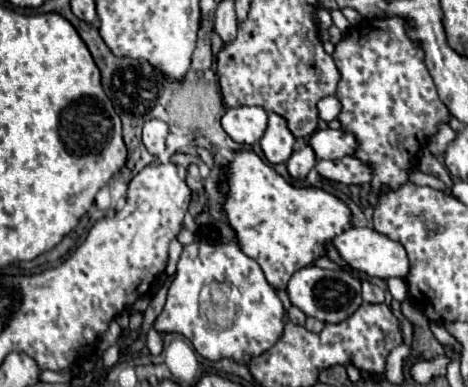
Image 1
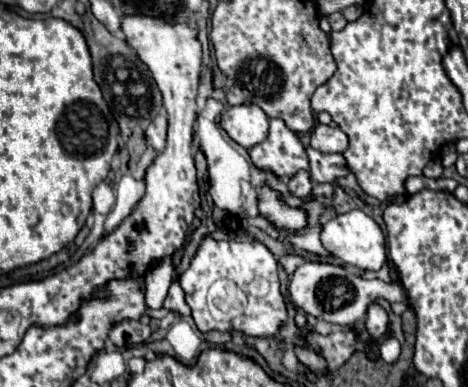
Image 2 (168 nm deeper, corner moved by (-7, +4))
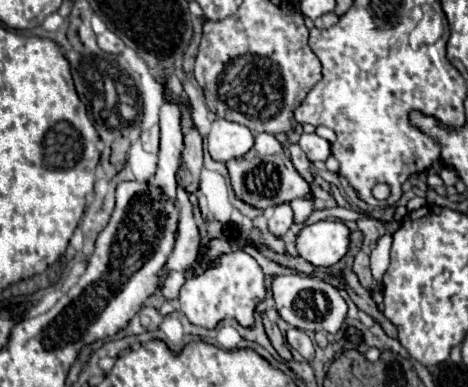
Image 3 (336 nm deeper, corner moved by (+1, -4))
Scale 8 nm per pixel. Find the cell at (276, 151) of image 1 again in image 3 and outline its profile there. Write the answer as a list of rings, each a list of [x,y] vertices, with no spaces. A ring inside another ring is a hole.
[[[258,134],[252,150],[244,154],[242,158],[228,160],[226,162],[228,172],[230,172],[230,182],[236,192],[236,196],[256,208],[270,208],[276,204],[290,202],[294,198],[312,198],[310,186],[302,180],[302,176],[296,172],[290,156],[284,152],[282,144],[276,140],[274,134]]]

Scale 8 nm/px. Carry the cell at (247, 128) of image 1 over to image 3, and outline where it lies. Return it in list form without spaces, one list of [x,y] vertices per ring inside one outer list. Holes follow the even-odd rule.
[[[216,118],[212,122],[208,134],[208,152],[214,160],[228,162],[232,158],[240,158],[252,146],[254,146],[254,136],[246,126],[224,118]]]

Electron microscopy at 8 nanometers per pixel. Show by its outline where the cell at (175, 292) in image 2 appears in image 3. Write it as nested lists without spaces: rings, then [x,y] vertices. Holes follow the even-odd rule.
[[[168,272],[162,280],[162,294],[166,300],[176,300],[178,298],[178,292],[184,284],[184,274],[182,272]]]

